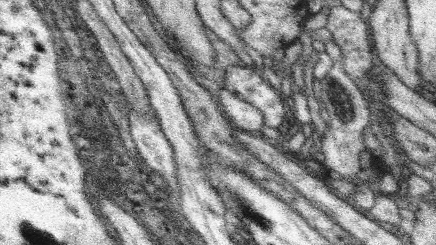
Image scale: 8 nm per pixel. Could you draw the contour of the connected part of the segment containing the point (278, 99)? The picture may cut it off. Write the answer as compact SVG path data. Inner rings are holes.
M230 65L224 71L224 89L263 113L264 125L278 128L284 119L284 97L257 69Z

